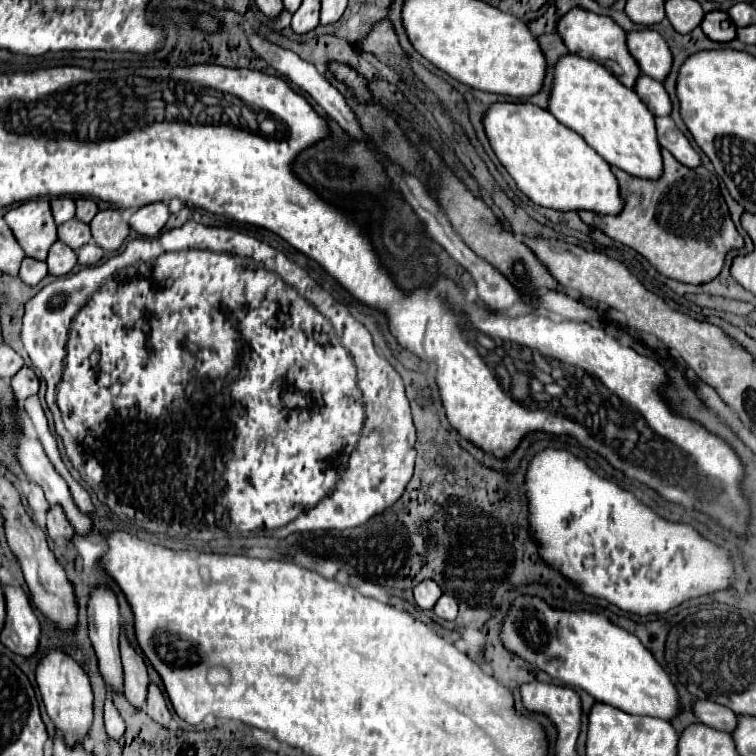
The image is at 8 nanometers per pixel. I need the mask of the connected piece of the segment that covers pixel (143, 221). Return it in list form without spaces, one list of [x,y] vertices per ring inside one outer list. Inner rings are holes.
[[[151,203],[151,205],[137,209],[131,215],[129,225],[131,225],[131,229],[135,229],[141,235],[153,237],[165,227],[167,219],[169,219],[169,205],[167,203]]]

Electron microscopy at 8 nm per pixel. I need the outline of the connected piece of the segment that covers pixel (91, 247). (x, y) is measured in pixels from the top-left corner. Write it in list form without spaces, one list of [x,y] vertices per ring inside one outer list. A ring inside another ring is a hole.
[[[87,243],[83,245],[79,251],[77,251],[77,257],[79,257],[79,265],[95,265],[101,261],[103,257],[103,249],[97,247],[95,243]]]

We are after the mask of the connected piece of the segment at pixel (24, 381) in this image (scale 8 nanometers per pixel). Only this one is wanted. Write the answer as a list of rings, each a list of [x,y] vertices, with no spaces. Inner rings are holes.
[[[21,367],[13,379],[11,379],[11,387],[13,387],[13,393],[15,393],[15,399],[19,403],[23,403],[29,395],[35,395],[39,391],[39,379],[37,375],[33,373],[33,369],[29,367]]]

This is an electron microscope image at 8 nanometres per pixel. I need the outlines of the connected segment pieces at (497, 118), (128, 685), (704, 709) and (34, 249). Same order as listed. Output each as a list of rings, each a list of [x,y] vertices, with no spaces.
[[[491,103],[483,115],[485,135],[489,145],[507,173],[515,179],[517,187],[537,205],[551,207],[557,211],[579,211],[589,209],[595,213],[619,213],[621,197],[617,179],[611,173],[611,167],[605,159],[595,153],[581,135],[561,125],[547,109],[541,109],[533,103]]]
[[[121,637],[121,661],[125,671],[125,697],[135,709],[143,709],[149,691],[145,659]]]
[[[703,699],[693,701],[691,709],[693,709],[695,717],[697,717],[701,723],[705,723],[705,725],[709,725],[709,727],[713,727],[713,729],[731,733],[731,731],[735,729],[735,725],[737,725],[737,719],[735,719],[737,715],[735,715],[731,709],[727,709],[727,707],[723,707],[723,705],[717,705],[717,703],[713,703],[713,701],[703,701]]]
[[[31,199],[5,213],[5,223],[27,257],[45,261],[49,247],[57,241],[57,227],[51,217],[49,201]]]

